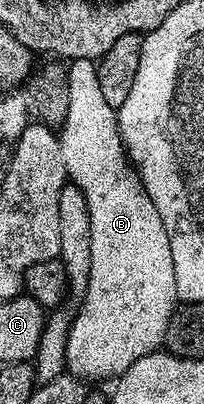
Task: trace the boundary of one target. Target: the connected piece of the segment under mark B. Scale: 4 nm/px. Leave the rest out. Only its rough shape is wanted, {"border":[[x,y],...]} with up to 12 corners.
{"border":[[93,60],[58,132],[92,260],[65,371],[117,378],[165,345],[172,250]]}

